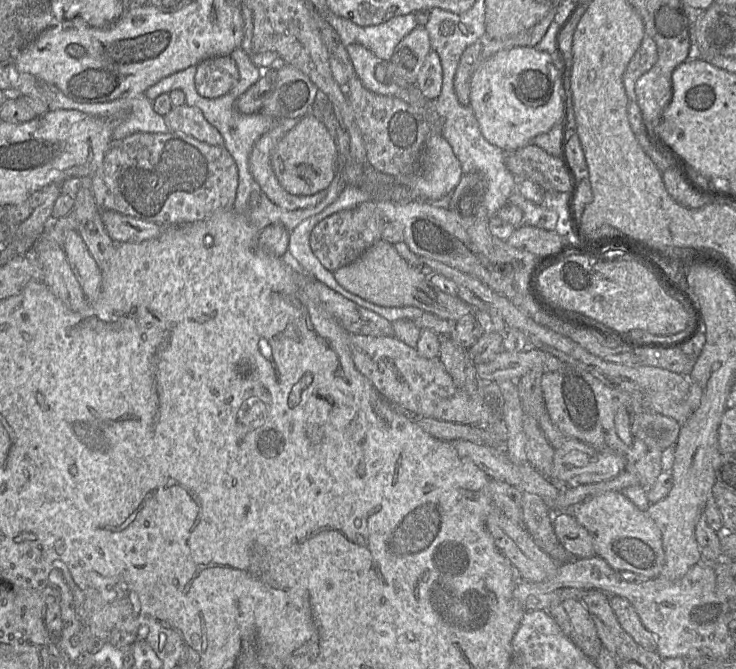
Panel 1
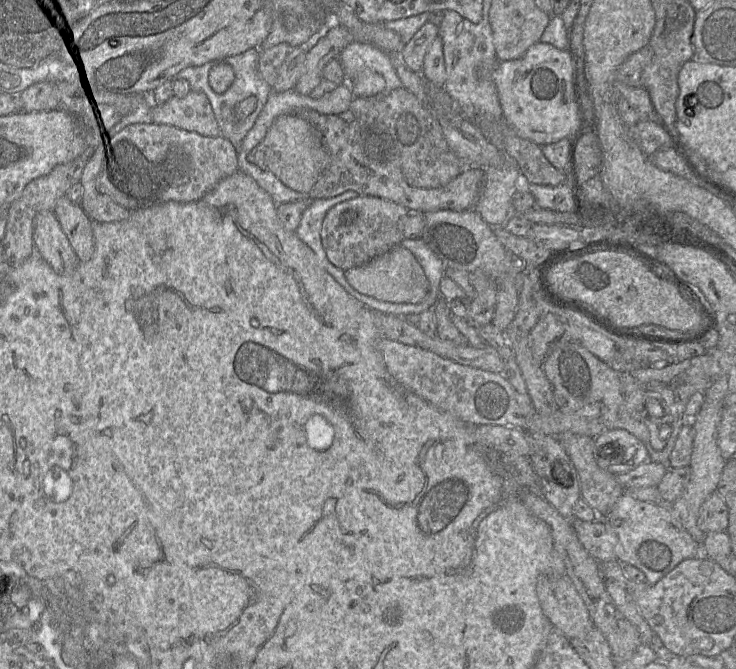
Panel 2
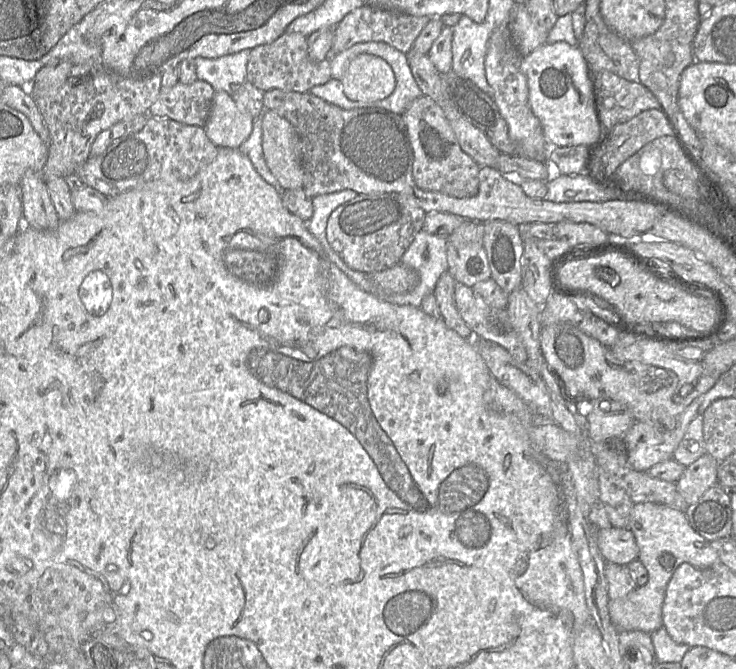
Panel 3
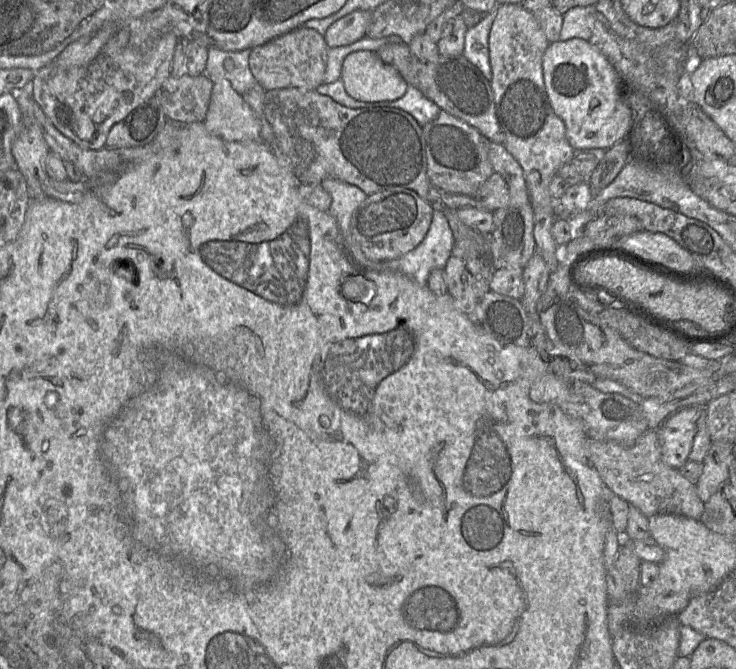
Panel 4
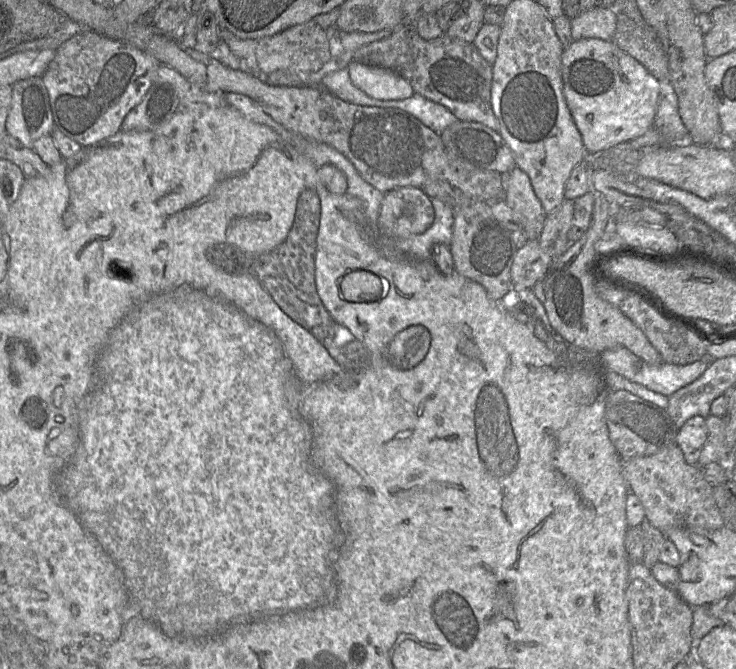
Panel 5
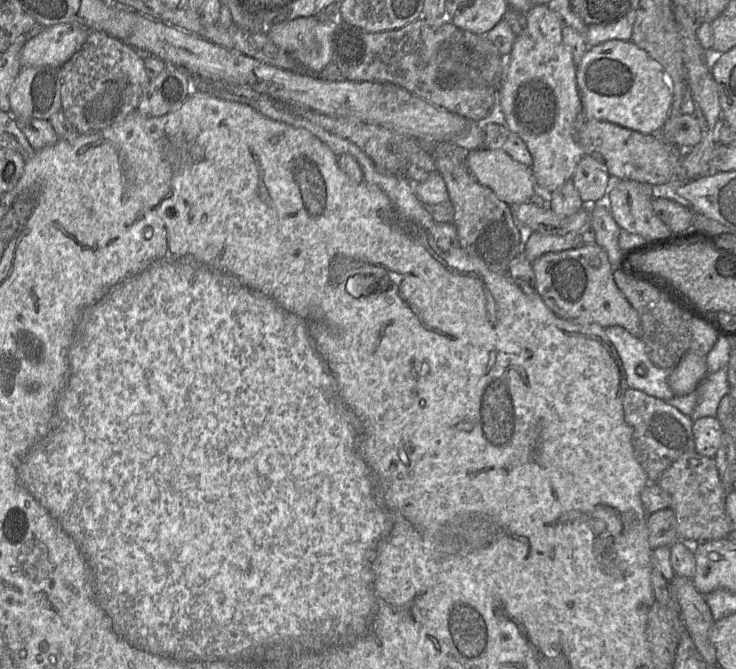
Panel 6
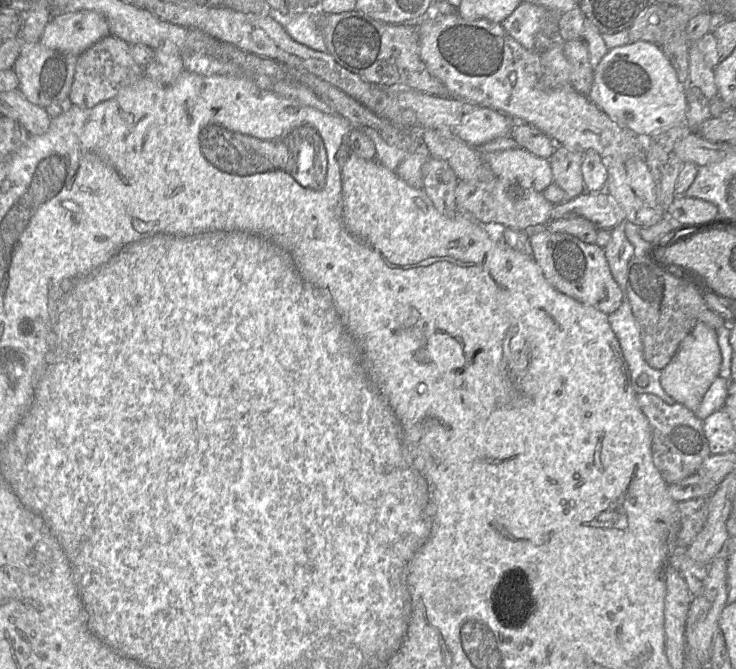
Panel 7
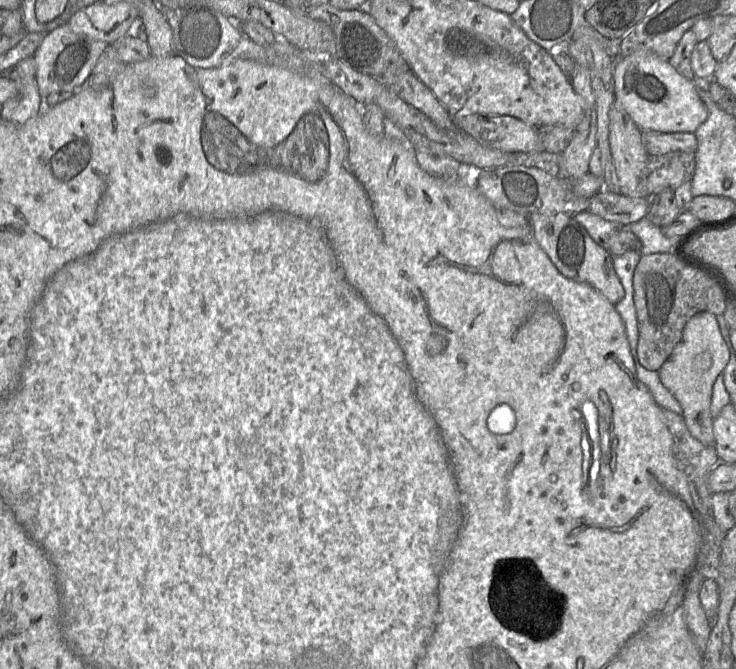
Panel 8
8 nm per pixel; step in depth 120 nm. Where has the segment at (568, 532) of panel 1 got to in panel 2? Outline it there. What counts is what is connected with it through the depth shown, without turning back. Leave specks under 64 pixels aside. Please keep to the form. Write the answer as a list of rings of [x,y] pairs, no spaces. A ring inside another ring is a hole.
[[[603,520],[585,522],[572,521],[572,527],[585,550],[597,561],[616,561],[615,547],[617,535],[610,525]]]

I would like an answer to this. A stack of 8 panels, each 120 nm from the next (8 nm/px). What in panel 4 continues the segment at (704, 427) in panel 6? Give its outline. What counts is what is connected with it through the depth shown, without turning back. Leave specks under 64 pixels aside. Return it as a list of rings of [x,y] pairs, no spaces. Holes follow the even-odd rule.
[[[708,404],[683,407],[672,413],[656,429],[661,444],[663,462],[680,468],[688,461],[693,439],[697,429],[697,420]]]

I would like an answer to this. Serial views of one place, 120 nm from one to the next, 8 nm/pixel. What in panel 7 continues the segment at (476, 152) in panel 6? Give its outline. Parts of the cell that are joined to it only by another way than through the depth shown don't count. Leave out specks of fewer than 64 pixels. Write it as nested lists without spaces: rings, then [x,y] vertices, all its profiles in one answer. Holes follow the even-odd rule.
[[[520,147],[501,152],[482,152],[483,158],[496,177],[514,177],[531,182],[538,191],[553,182],[549,159],[544,159]]]

